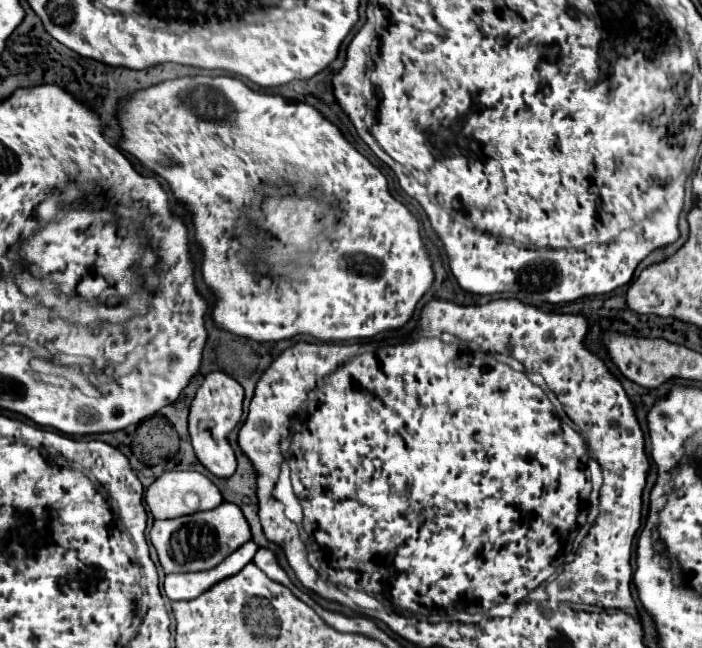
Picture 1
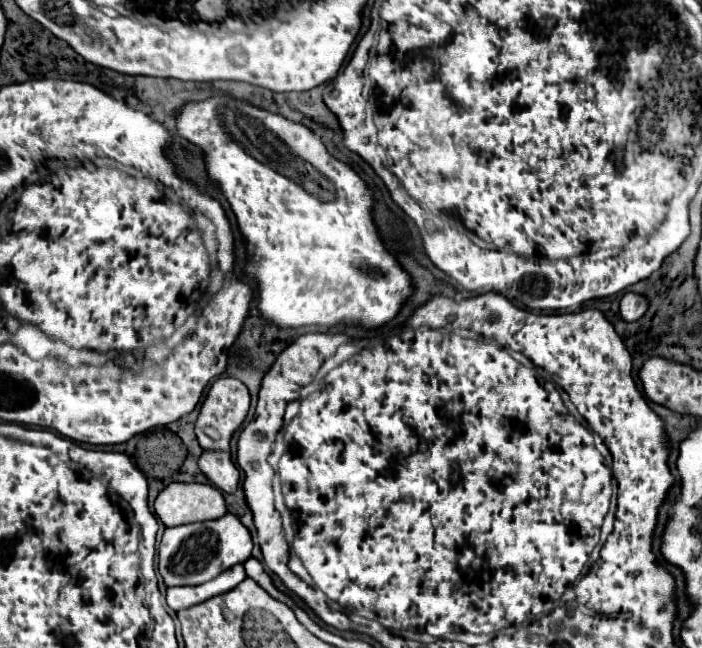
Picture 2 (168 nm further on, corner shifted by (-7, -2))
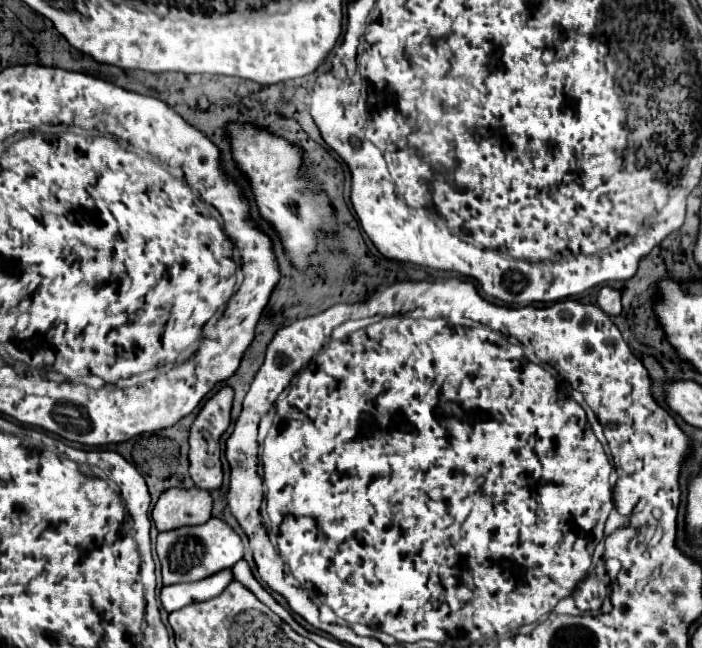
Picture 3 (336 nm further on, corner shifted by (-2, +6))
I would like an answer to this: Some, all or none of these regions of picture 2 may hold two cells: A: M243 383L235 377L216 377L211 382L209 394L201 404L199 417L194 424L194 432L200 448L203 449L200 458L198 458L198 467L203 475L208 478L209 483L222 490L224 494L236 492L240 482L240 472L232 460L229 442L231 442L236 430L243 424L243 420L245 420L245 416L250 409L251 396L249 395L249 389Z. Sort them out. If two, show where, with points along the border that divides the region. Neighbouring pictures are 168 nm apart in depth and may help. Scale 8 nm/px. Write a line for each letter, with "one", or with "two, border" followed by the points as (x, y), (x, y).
A: one

